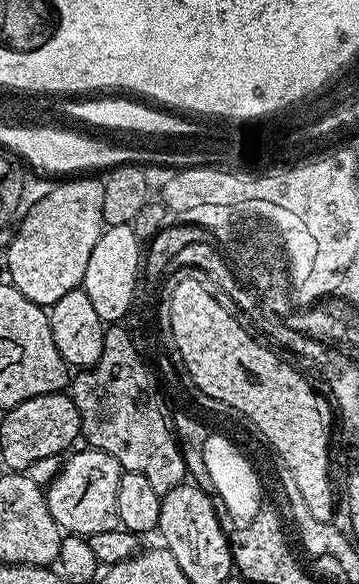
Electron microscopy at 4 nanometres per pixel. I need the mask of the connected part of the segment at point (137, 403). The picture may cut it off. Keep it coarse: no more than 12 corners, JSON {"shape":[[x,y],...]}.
{"shape":[[113,324],[71,378],[81,438],[147,476],[186,481],[134,335]]}

